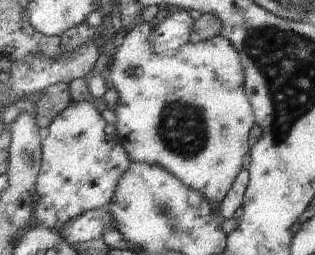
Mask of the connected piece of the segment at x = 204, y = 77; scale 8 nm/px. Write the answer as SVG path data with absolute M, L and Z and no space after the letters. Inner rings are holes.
M154 21L135 25L109 63L107 79L119 96L115 108L118 117L116 132L133 161L164 167L185 185L208 198L220 217L221 202L243 172L242 160L250 153L251 130L257 124L255 110L245 90L247 76L240 53L228 38L220 34L199 43L190 40L175 51L162 54L155 49L154 30Z

